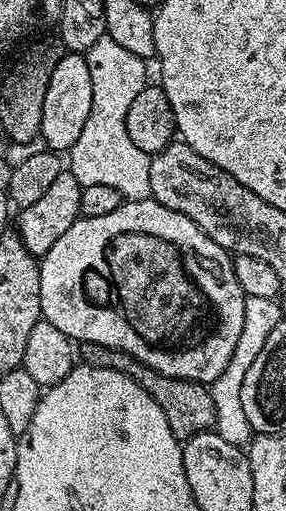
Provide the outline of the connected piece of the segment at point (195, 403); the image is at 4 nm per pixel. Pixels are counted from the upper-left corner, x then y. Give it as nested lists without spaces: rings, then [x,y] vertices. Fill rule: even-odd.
[[[84,343],[80,346],[79,357],[84,364],[91,367],[107,367],[111,371],[119,371],[131,379],[135,379],[163,407],[163,415],[167,415],[167,427],[171,427],[171,435],[184,443],[190,441],[195,435],[208,433],[216,426],[217,412],[215,399],[209,385],[201,385],[198,381],[175,379],[171,375],[163,375],[154,369],[147,369],[139,359],[127,355],[118,349],[108,349],[99,343]]]

